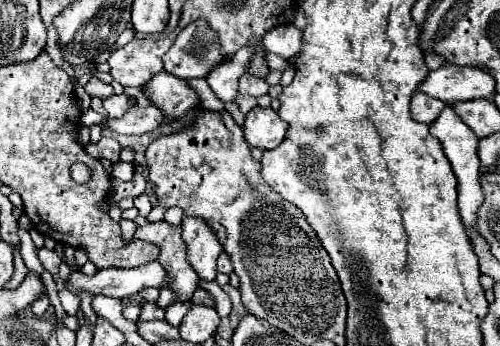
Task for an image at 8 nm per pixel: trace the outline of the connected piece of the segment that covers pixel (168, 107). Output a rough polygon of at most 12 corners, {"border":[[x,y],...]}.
{"border":[[169,72],[141,88],[169,122],[199,104],[195,90]]}

